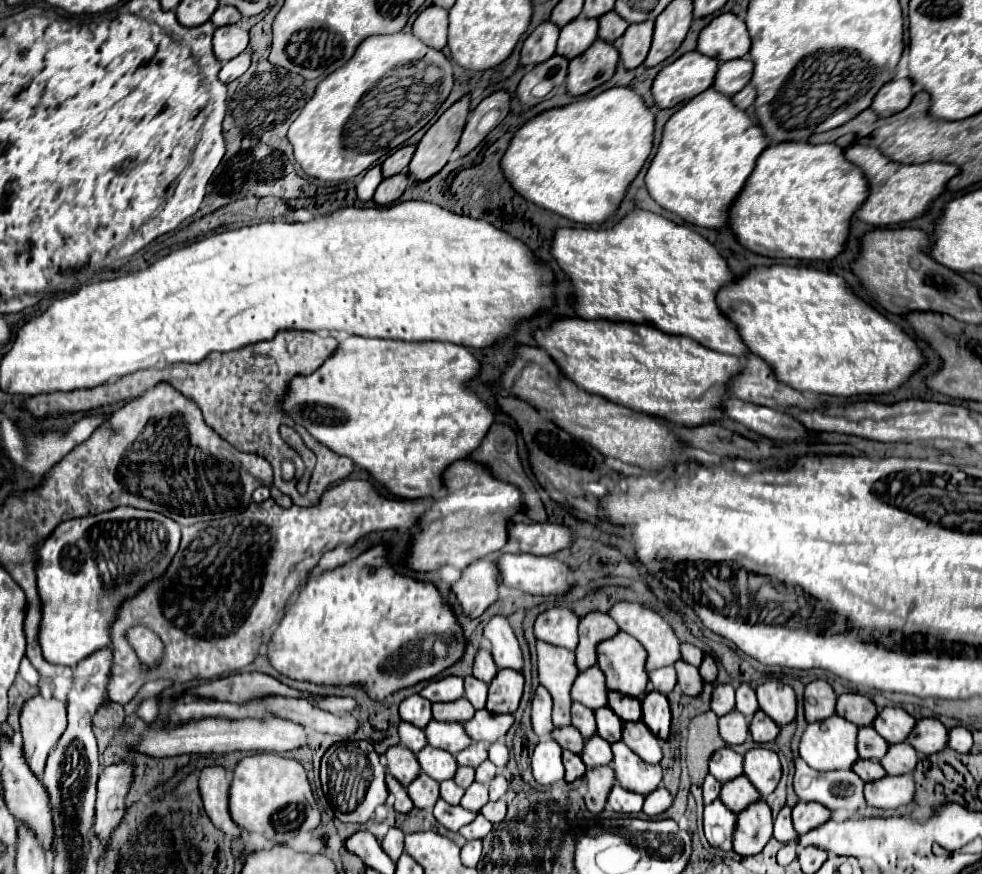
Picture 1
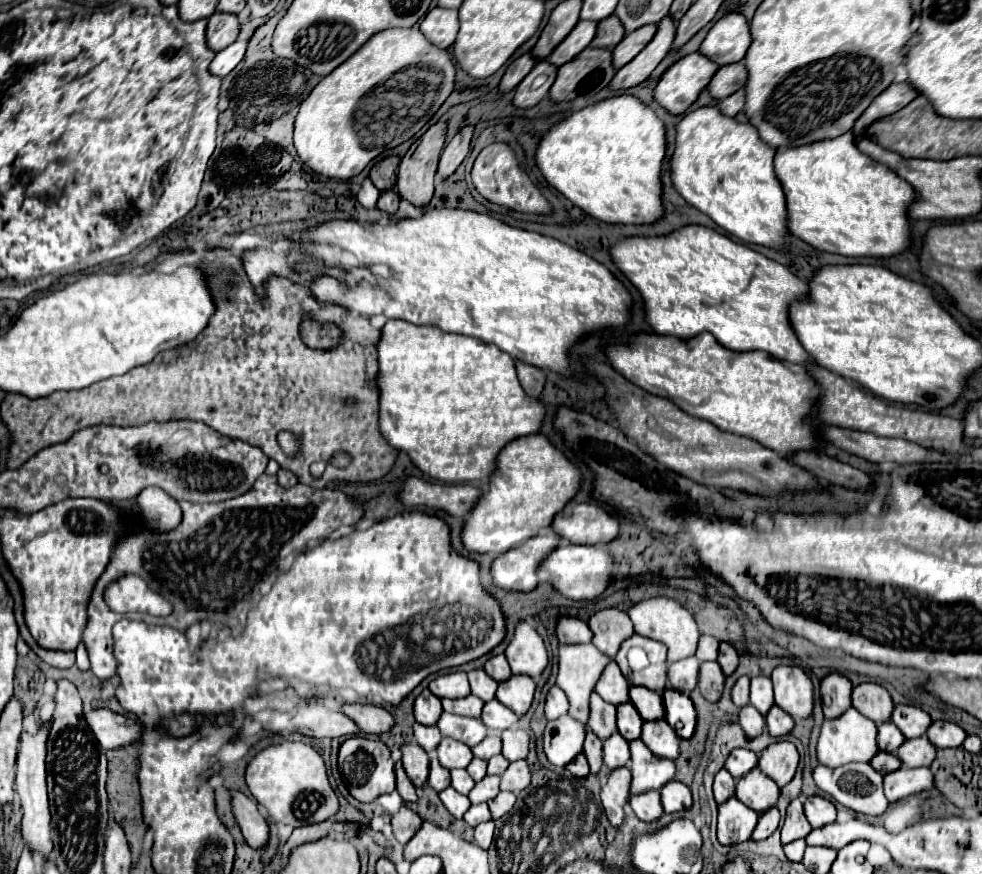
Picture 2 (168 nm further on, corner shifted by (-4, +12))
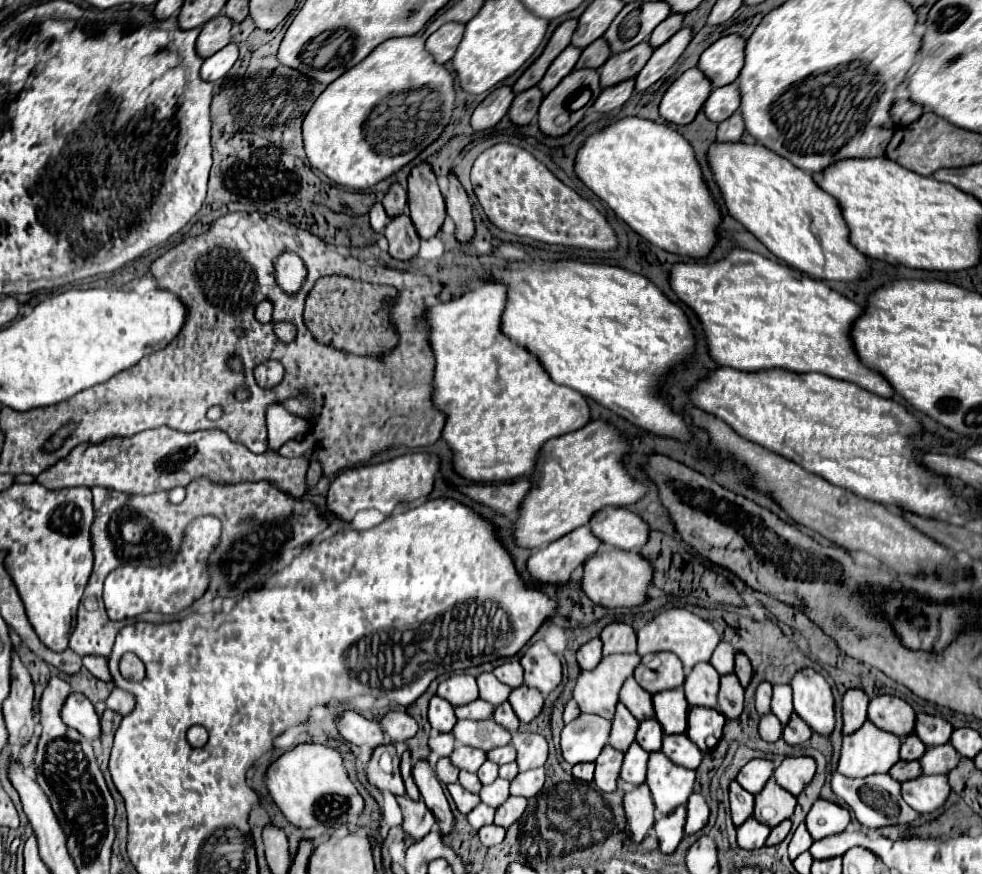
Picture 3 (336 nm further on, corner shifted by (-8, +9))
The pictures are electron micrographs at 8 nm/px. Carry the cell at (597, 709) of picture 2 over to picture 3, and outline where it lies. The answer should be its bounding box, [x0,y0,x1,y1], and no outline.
[609,703,639,753]

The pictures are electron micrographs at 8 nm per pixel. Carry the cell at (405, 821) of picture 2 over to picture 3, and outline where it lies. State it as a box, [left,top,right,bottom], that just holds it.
[397,795,435,839]

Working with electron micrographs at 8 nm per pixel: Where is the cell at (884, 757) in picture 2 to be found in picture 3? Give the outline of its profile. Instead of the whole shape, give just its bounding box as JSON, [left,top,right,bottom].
[889,761,921,781]

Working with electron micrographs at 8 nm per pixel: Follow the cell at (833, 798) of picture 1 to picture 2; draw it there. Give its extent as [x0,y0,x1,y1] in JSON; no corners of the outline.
[813,762,889,816]

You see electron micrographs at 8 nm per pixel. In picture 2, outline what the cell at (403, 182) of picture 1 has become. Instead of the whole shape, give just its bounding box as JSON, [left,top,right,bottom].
[377,190,399,212]

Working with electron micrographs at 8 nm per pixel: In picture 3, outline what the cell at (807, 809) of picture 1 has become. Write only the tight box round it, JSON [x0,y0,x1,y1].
[805,799,851,841]

